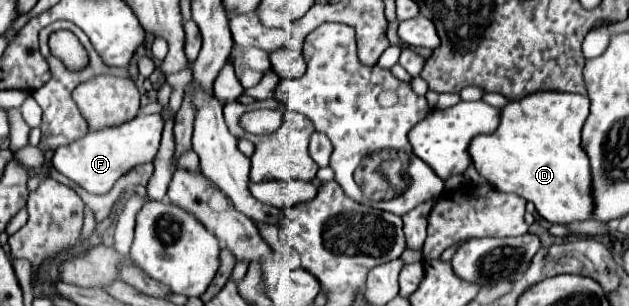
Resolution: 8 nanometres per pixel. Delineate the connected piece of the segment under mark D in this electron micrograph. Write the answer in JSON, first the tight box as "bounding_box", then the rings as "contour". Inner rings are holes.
{"bounding_box":[469,91,593,225],"contour":[[[539,91],[527,95],[527,99],[511,101],[501,109],[501,123],[495,133],[479,135],[469,145],[469,155],[475,169],[499,191],[517,193],[519,197],[531,201],[537,213],[559,225],[569,225],[575,221],[587,221],[593,217],[593,179],[589,157],[581,147],[581,123],[589,113],[589,99],[577,93],[557,93]]]}

